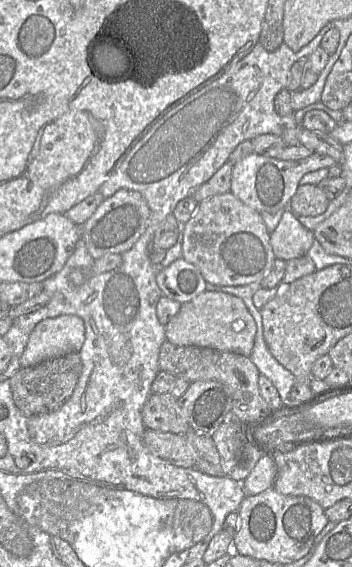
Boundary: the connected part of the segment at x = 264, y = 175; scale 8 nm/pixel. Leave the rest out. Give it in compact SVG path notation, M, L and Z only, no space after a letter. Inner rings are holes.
M252 152L233 164L230 192L259 213L275 213L289 208L290 200L299 186L300 179L306 173L329 168L335 164L336 161L328 155L313 153L304 159L285 161Z

